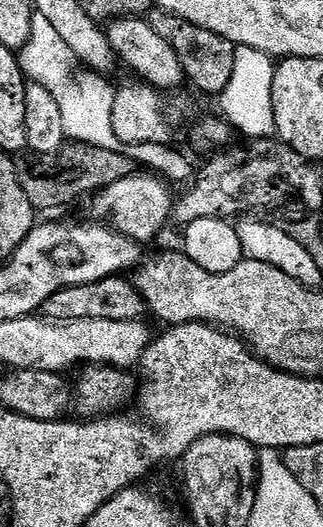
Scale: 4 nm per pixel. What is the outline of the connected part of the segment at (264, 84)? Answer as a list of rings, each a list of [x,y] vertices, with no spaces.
[[[243,48],[234,49],[234,65],[232,66],[232,78],[228,78],[228,86],[223,90],[220,103],[222,103],[221,115],[235,133],[247,136],[247,141],[269,141],[276,133],[276,114],[272,106],[272,82],[276,67],[275,57],[260,50]]]

